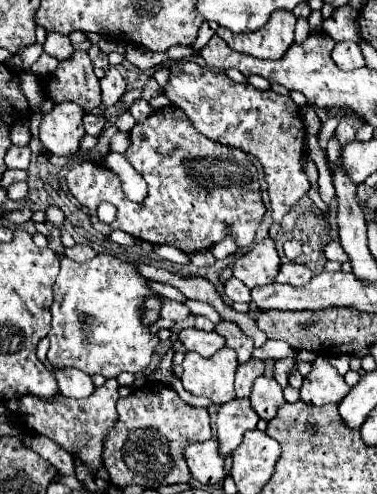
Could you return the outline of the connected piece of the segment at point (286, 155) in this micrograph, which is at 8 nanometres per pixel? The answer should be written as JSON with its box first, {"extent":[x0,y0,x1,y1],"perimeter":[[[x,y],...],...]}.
{"extent":[165,61,311,237],"perimeter":[[[183,61],[181,67],[171,67],[171,79],[165,93],[175,107],[187,113],[205,137],[257,155],[267,175],[265,183],[273,209],[273,225],[269,233],[275,237],[277,223],[311,189],[309,177],[301,165],[305,151],[305,127],[291,97],[277,95],[275,91],[259,91],[249,83],[235,83],[225,73],[215,73],[193,61]]]}

